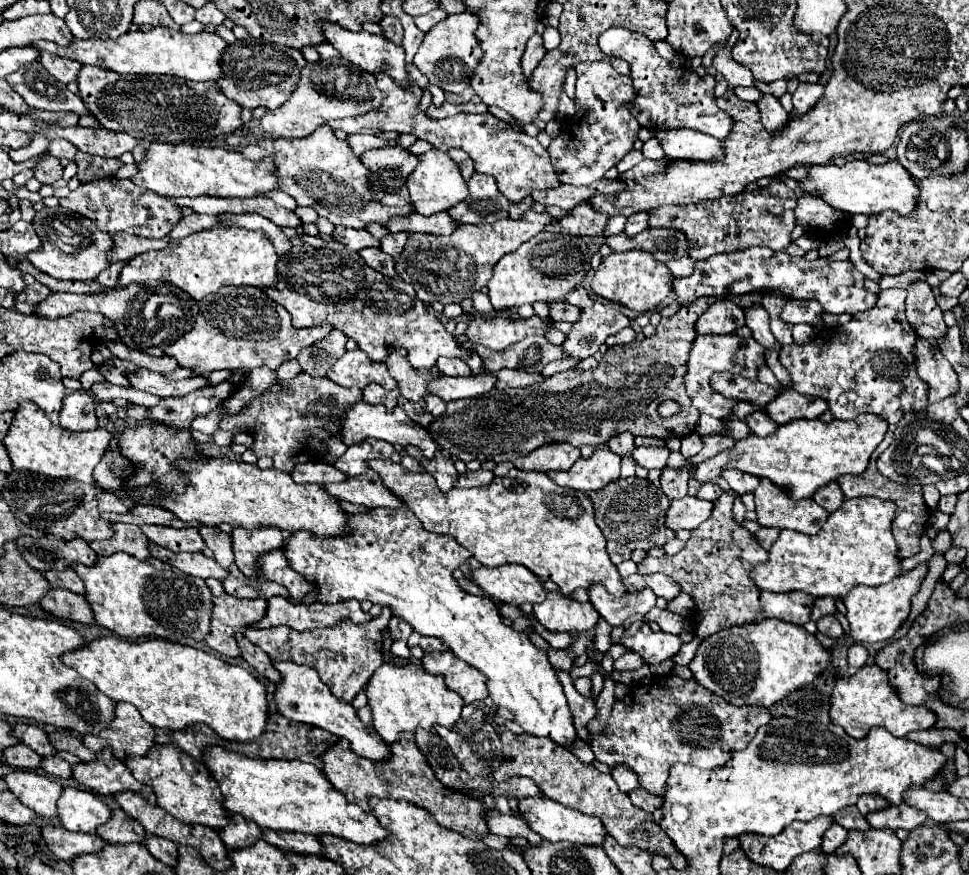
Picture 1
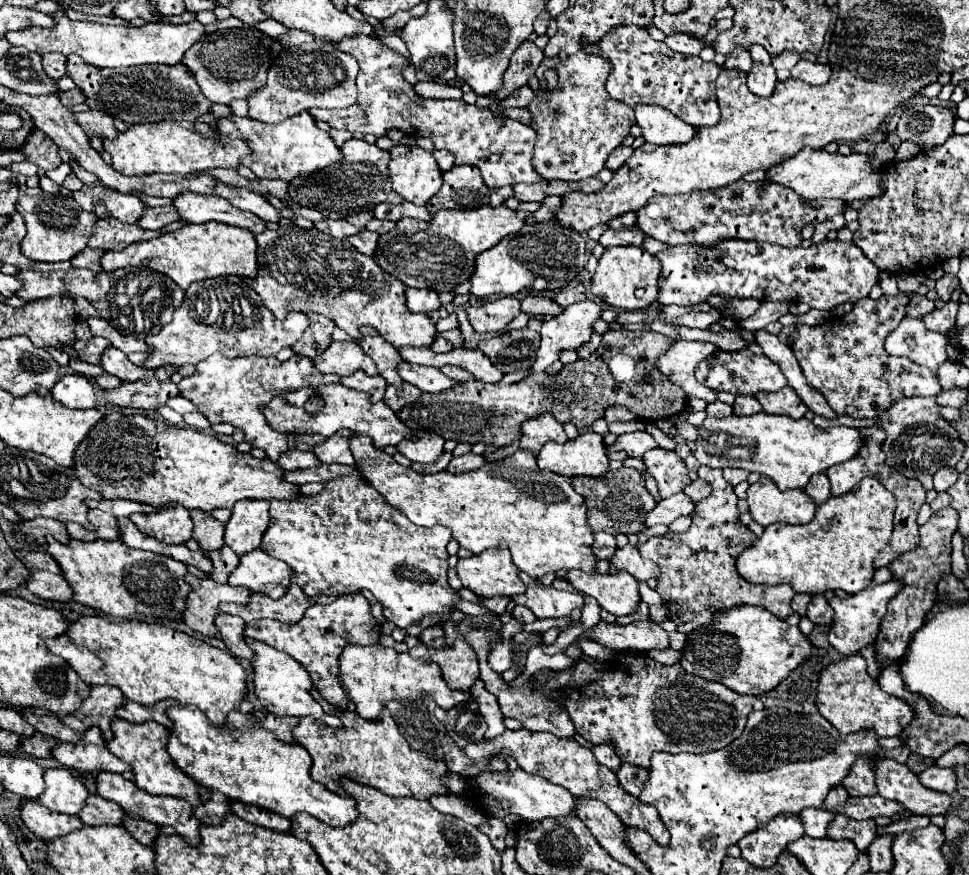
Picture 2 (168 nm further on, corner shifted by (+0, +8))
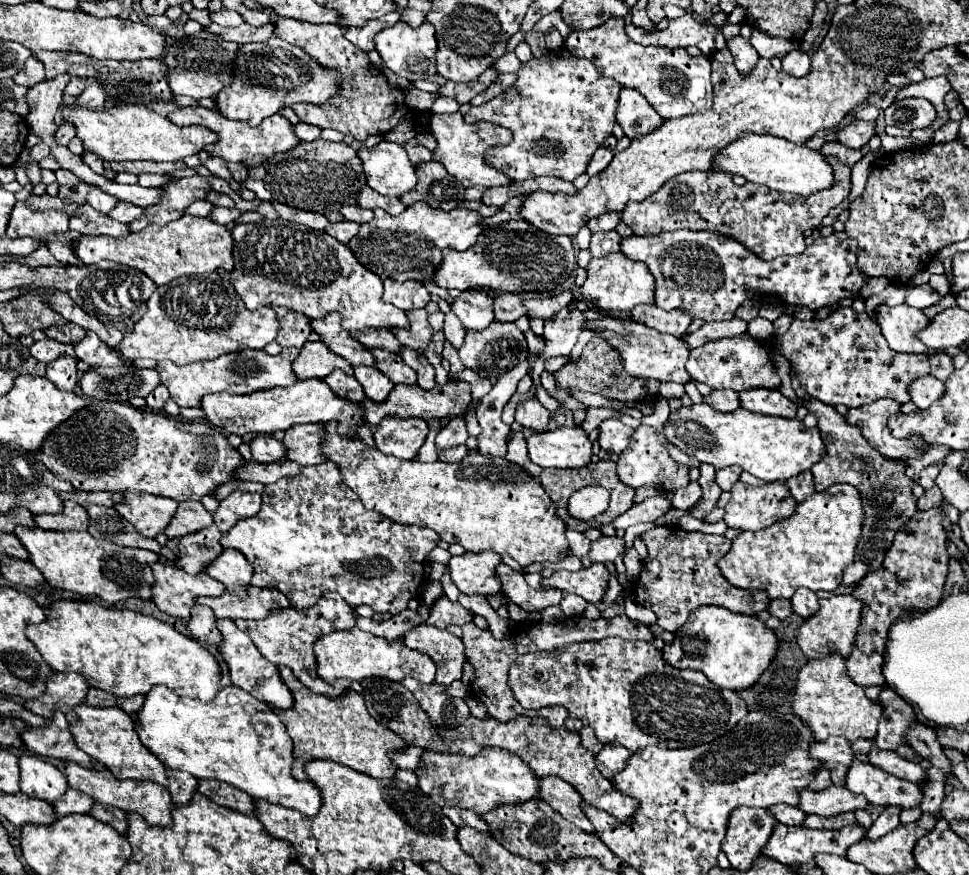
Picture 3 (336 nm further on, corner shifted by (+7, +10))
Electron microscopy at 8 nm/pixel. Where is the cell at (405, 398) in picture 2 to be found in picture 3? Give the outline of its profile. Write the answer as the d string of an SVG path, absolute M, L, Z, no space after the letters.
M361 365L361 367L353 367L353 369L355 369L355 377L363 385L367 397L377 403L385 401L387 395L395 387L395 383L389 377L385 377L377 367L363 367Z

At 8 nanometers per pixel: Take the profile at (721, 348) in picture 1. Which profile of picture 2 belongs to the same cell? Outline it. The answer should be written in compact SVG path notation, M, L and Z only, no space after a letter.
M676 341L664 355L660 355L658 369L672 383L682 387L686 395L694 395L694 397L704 399L706 403L712 403L716 401L716 393L696 381L694 367L702 359L714 355L716 349L718 347L704 341Z

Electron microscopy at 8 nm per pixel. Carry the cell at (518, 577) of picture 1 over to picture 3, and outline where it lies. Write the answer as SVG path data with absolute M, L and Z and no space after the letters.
M465 551L461 557L453 557L449 561L451 581L465 595L499 593L501 591L501 579L497 577L499 563L501 563L501 555L497 553Z

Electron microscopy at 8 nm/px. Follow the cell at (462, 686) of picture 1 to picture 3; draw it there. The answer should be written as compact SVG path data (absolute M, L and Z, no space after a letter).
M423 623L405 633L403 639L409 649L427 653L435 661L439 685L451 685L453 681L461 679L467 657L463 653L463 643L459 637Z

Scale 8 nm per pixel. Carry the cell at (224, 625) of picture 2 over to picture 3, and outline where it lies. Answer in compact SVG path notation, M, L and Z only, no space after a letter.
M195 605L187 627L199 643L215 645L215 647L221 645L221 633L217 631L217 617L213 615L213 611L209 607Z

